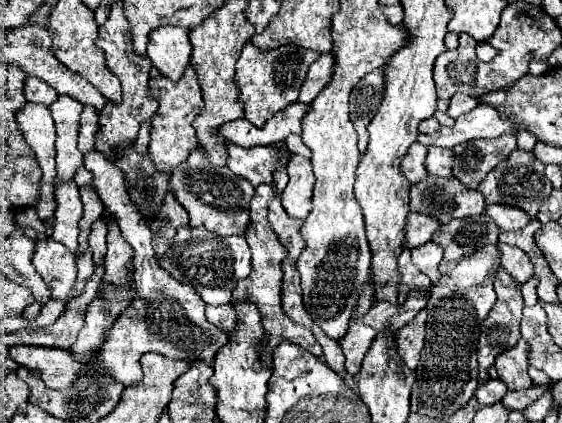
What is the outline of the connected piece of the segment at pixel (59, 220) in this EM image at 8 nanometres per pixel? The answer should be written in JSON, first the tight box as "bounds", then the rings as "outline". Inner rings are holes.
{"bounds":[52,180,82,252],"outline":[[[74,180],[58,182],[54,190],[56,198],[56,214],[54,214],[54,234],[52,238],[64,246],[68,246],[72,252],[78,248],[78,222],[82,218],[82,202],[78,198],[78,186]]]}

